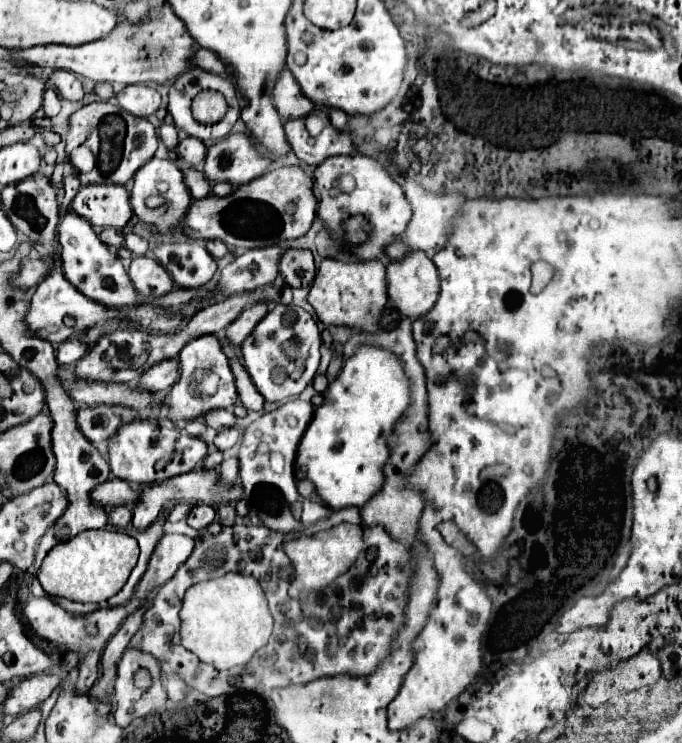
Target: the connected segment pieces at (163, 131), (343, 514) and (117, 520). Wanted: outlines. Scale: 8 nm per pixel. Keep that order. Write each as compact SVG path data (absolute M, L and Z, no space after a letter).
M162 124L160 128L160 140L164 142L164 146L168 150L174 150L178 146L178 132L176 132L176 126L170 126L170 124Z
M342 508L334 512L334 526L340 522L352 522L352 524L360 524L360 510L358 508Z
M116 506L110 510L108 514L110 522L116 526L116 528L126 528L130 524L130 516L122 516L122 506Z

